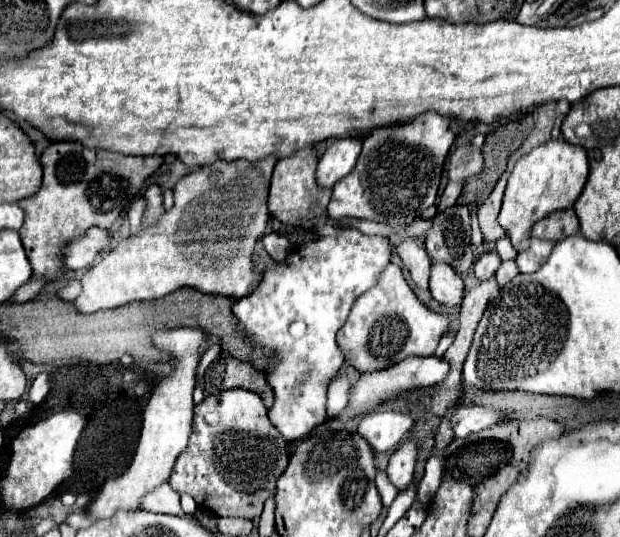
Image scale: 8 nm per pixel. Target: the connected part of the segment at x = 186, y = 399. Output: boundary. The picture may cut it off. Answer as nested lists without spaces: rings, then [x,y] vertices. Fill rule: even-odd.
[[[170,329],[170,331],[154,331],[152,341],[156,349],[172,353],[174,371],[168,377],[160,379],[158,385],[154,387],[148,405],[144,409],[140,441],[134,459],[124,475],[104,483],[100,495],[88,507],[88,515],[92,519],[108,519],[116,511],[138,511],[142,497],[168,481],[176,457],[188,445],[188,437],[192,433],[192,409],[194,409],[192,391],[196,385],[196,367],[200,361],[200,349],[206,343],[206,335],[200,329]]]

